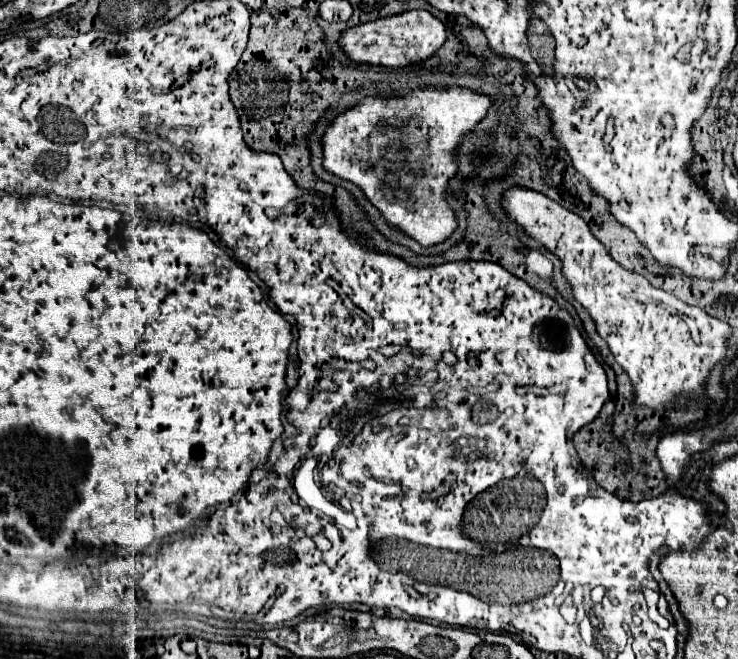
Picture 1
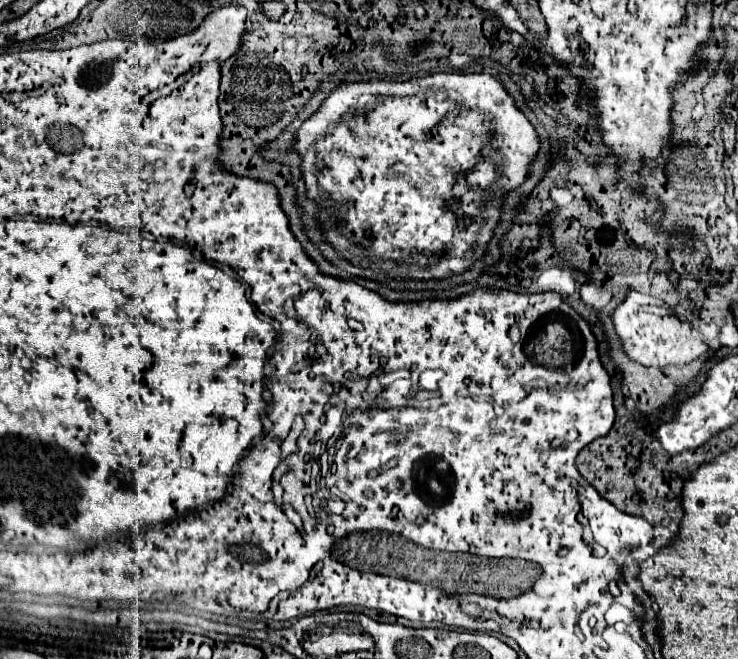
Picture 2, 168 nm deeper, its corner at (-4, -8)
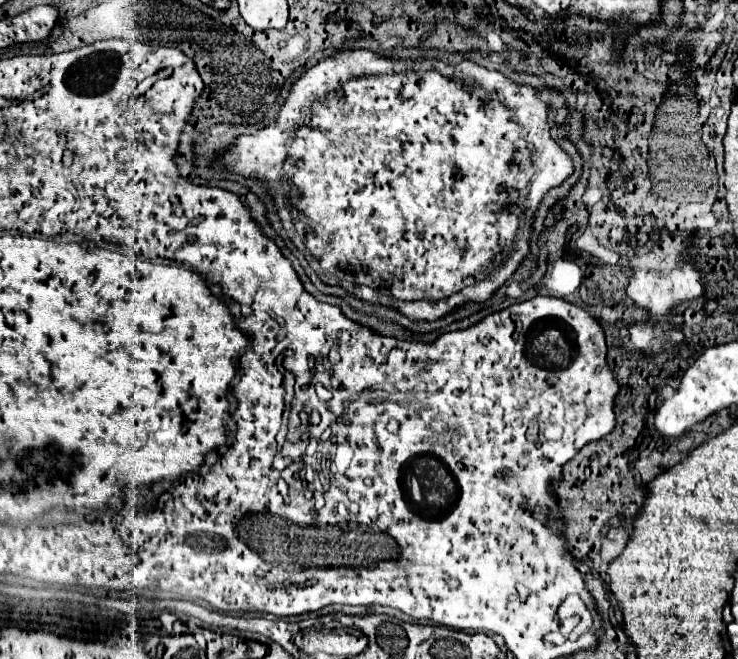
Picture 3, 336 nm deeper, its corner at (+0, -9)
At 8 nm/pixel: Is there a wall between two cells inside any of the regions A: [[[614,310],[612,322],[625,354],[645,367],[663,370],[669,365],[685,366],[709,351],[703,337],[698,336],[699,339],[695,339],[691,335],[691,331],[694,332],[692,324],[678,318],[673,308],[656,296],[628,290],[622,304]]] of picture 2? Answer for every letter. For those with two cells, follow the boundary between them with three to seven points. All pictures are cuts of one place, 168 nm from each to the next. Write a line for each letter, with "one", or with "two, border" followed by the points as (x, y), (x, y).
A: one

